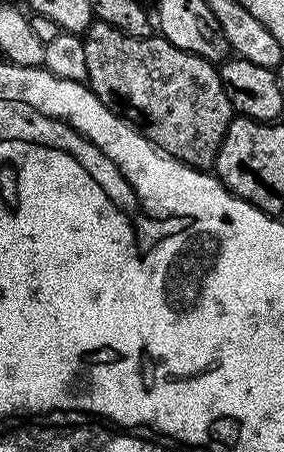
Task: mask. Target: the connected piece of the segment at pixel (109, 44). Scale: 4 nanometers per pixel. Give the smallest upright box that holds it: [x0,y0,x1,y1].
[81,20,233,171]

